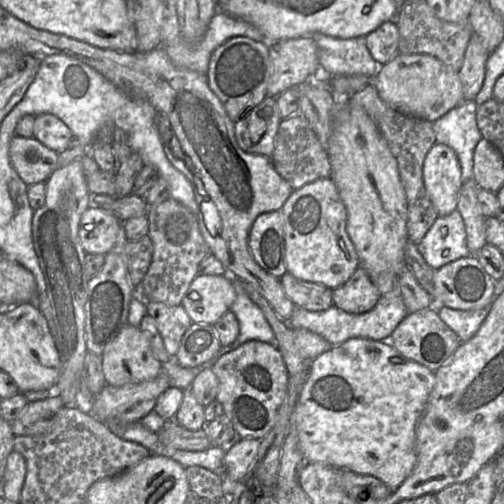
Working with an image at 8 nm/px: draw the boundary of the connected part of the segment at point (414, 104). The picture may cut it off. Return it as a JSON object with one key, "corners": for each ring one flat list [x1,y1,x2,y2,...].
{"corners":[[396,54,379,66,373,85,380,98,398,111,434,122,463,100,462,84,457,71,427,54]]}

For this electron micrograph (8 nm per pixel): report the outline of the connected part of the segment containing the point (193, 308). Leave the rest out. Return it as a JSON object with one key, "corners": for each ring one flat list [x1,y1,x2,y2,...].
{"corners":[[228,274,195,277,181,303,193,323,213,326,230,311,237,297,232,279]]}

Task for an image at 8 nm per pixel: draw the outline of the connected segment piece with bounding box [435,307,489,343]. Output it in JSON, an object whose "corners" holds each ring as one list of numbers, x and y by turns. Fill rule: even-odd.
{"corners":[[435,307,441,320,458,336,461,343,470,340,489,313,489,307,480,310,457,310]]}

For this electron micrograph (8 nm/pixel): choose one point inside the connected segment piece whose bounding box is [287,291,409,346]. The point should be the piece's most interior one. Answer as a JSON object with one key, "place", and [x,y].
{"place":[336,326]}

